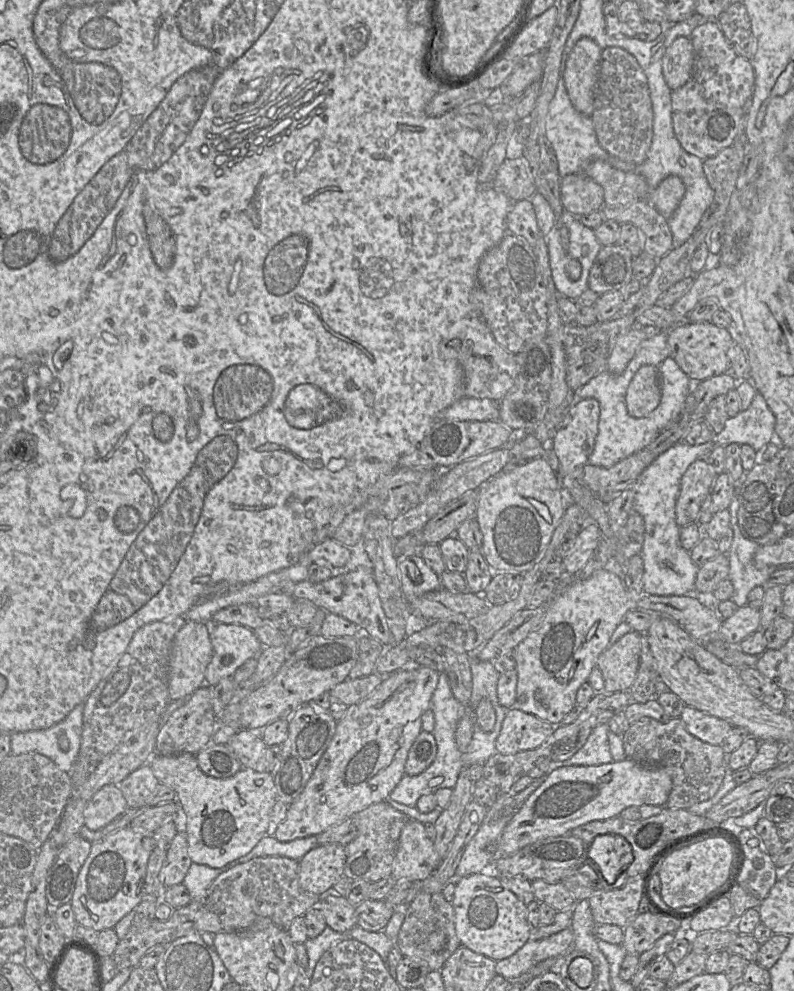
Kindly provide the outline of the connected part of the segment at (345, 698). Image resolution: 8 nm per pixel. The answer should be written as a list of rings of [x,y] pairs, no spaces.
[[[377,673],[357,679],[348,678],[337,684],[330,693],[333,700],[350,706],[368,697],[381,684],[383,678],[384,676]]]

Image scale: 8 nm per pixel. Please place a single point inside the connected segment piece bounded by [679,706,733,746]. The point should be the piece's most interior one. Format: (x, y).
(705, 727)

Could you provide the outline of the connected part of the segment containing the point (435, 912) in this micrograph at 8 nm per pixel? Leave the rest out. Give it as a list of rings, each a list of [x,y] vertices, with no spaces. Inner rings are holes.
[[[420,891],[405,910],[404,921],[398,933],[396,947],[404,957],[425,961],[430,970],[440,971],[446,960],[461,947],[455,929],[455,914],[452,903],[444,899],[441,893],[429,894]],[[442,930],[447,938],[445,948],[432,952],[419,948],[419,944],[432,932]]]

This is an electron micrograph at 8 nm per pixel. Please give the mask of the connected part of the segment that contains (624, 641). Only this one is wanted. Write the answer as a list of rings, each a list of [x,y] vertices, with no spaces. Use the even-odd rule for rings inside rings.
[[[632,631],[601,653],[596,664],[604,678],[601,692],[613,694],[632,686],[640,663],[641,637],[641,633]]]

